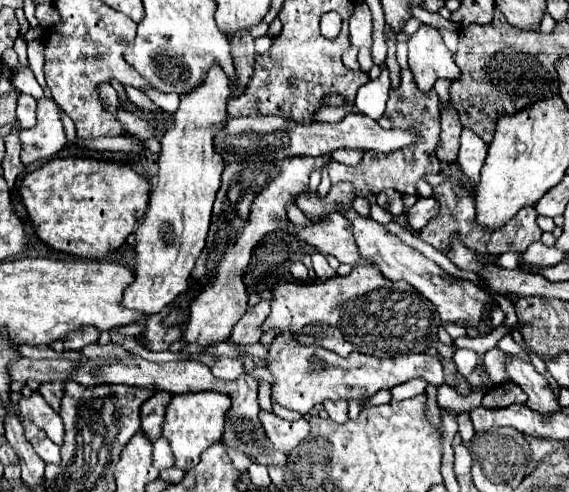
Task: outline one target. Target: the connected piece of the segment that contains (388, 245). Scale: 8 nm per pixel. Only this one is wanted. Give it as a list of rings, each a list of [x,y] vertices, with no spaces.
[[[353,209],[345,211],[343,215],[347,219],[351,219],[351,223],[353,223],[353,235],[355,235],[361,257],[371,259],[387,279],[407,281],[409,285],[413,285],[421,295],[425,295],[437,307],[441,321],[461,321],[471,327],[475,327],[475,321],[481,321],[483,305],[485,305],[485,301],[491,301],[491,297],[483,289],[479,289],[471,281],[463,281],[463,279],[447,275],[439,265],[435,265],[433,261],[423,257],[417,249],[405,245],[399,237],[391,235],[385,229],[385,225],[381,225],[369,217],[361,217]]]

